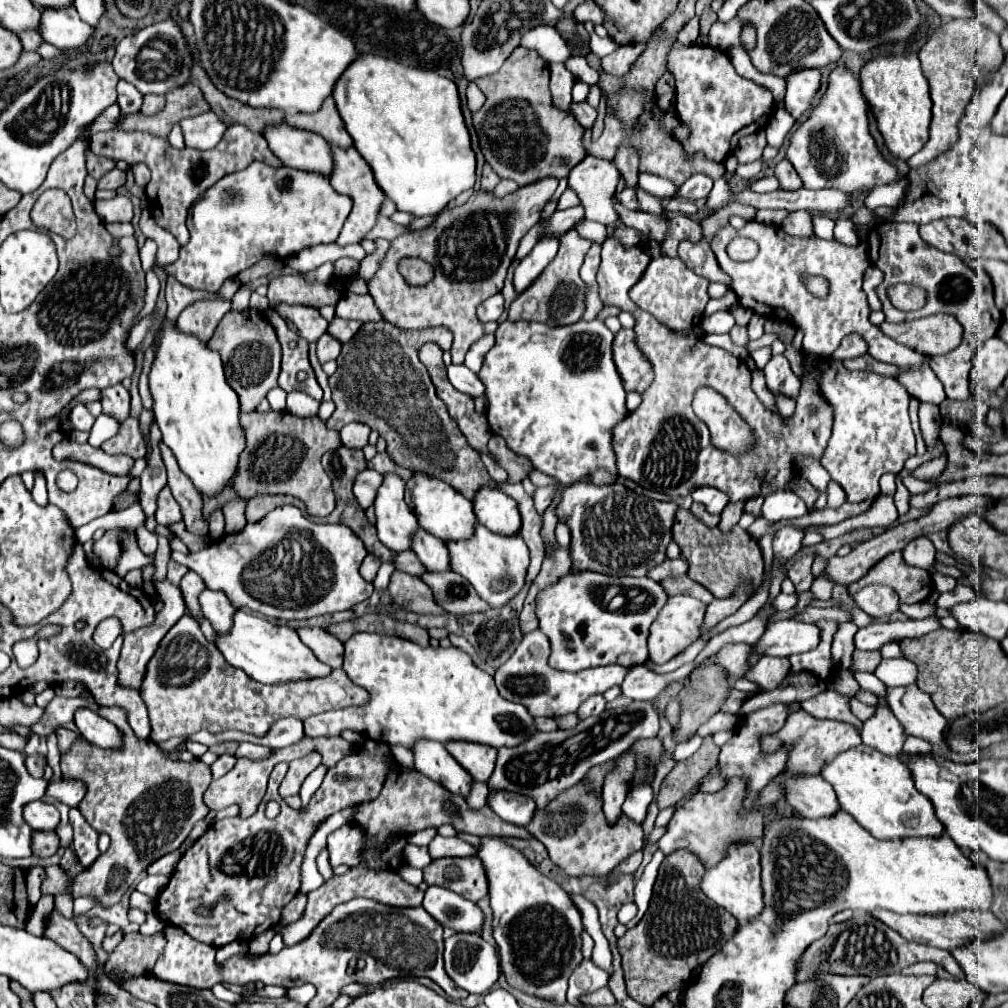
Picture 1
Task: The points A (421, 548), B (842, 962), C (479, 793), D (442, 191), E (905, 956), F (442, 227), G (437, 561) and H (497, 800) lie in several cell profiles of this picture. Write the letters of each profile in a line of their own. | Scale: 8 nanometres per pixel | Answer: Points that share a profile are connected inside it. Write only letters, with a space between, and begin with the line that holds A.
A G
B E
C
D
F
H

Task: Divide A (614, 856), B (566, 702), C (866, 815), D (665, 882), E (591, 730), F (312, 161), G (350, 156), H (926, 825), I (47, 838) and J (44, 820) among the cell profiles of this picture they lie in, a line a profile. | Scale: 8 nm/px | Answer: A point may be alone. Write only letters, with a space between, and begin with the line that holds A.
A
B
C H
D
E
F
G
I
J

